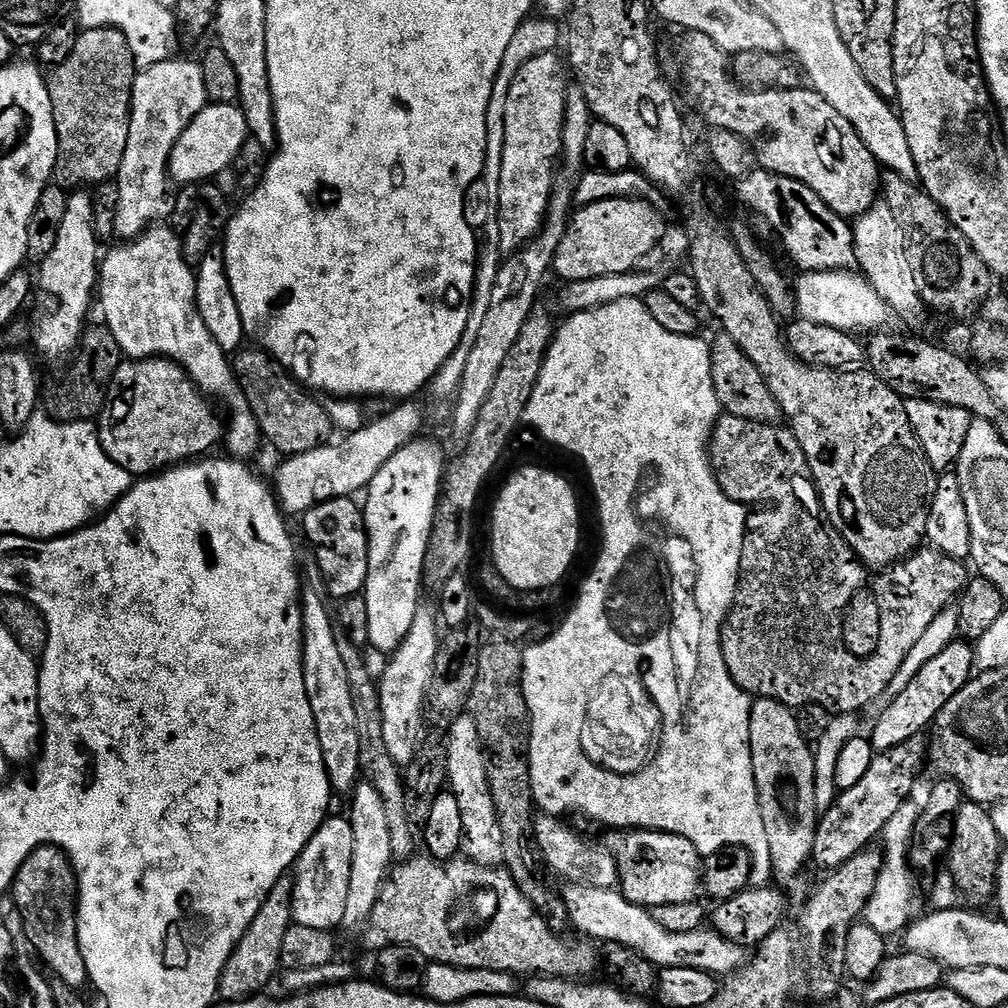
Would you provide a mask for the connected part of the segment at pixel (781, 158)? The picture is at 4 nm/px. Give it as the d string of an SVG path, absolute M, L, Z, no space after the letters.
M685 31L680 40L676 56L680 59L680 80L688 100L700 111L700 116L712 130L730 130L738 134L752 147L756 163L763 171L777 172L780 176L794 178L805 184L830 210L845 218L863 216L873 204L877 203L876 187L880 184L882 169L876 159L866 150L866 146L846 118L808 86L794 90L758 90L753 92L741 88L732 79L729 53L723 52L710 37L701 32Z

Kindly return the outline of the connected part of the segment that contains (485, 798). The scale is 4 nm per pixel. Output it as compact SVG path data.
M461 714L447 725L448 761L447 787L458 798L458 806L462 810L462 826L464 827L463 855L475 864L489 866L503 865L502 830L498 826L498 814L494 810L494 798L488 785L488 766L484 755L484 747L478 734L478 722L474 722L471 714Z

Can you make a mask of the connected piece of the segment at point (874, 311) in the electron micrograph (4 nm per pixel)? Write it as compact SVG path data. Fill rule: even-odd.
M852 270L839 272L804 272L794 284L794 300L799 319L825 324L843 332L861 334L875 333L883 329L890 318L888 303L874 290L870 281Z

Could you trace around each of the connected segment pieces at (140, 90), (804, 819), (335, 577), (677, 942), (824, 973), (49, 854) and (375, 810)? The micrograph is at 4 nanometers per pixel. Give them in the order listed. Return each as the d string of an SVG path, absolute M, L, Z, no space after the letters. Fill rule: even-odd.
M173 58L137 71L132 87L130 138L126 138L126 154L122 154L120 172L114 177L118 186L118 214L114 226L121 241L131 242L157 222L171 217L176 205L174 184L168 171L172 151L193 118L209 103L206 82L195 59Z
M757 699L750 718L752 769L766 822L766 838L775 879L792 880L812 860L816 827L822 813L815 804L814 748L802 736L797 713L777 700Z
M339 496L338 498L334 498L333 500L327 500L326 502L322 502L321 504L315 504L311 508L309 512L303 513L302 520L304 520L304 536L309 540L310 543L310 551L316 555L318 558L318 566L322 570L322 574L324 575L324 586L327 592L327 595L331 597L333 596L336 602L345 600L346 598L350 598L351 596L359 596L361 593L367 589L368 586L368 527L364 524L364 513L362 511L361 505L357 503L355 499L351 496Z
M569 883L567 887L568 889L562 892L562 899L571 927L576 927L580 931L577 933L589 941L600 940L599 942L604 944L618 942L622 946L630 946L630 950L642 954L642 958L646 958L660 970L702 970L711 972L717 978L724 978L745 963L745 949L715 930L699 928L690 934L670 934L670 930L654 922L649 909L630 902L624 893L616 888L595 888L573 883Z
M865 850L848 863L831 873L832 876L813 896L808 904L808 913L804 916L804 940L808 945L804 948L804 956L812 960L812 992L818 999L824 1000L827 996L835 997L838 985L841 983L842 972L839 967L831 968L828 960L828 940L842 942L846 934L852 929L854 918L859 917L868 905L868 900L876 889L878 879L878 865L882 856L879 851Z
M45 846L36 848L22 862L22 866L16 875L10 889L10 897L16 903L16 912L24 919L24 936L32 943L34 951L40 955L47 969L59 983L77 990L89 987L88 971L86 970L86 958L82 958L82 950L78 942L78 905L80 902L80 888L76 884L76 872L72 868L72 862L61 848Z
M360 782L357 783L352 798L350 819L354 830L354 862L350 862L350 891L346 893L343 927L360 930L368 923L394 861L390 850L390 826L378 790L374 790L370 783Z

